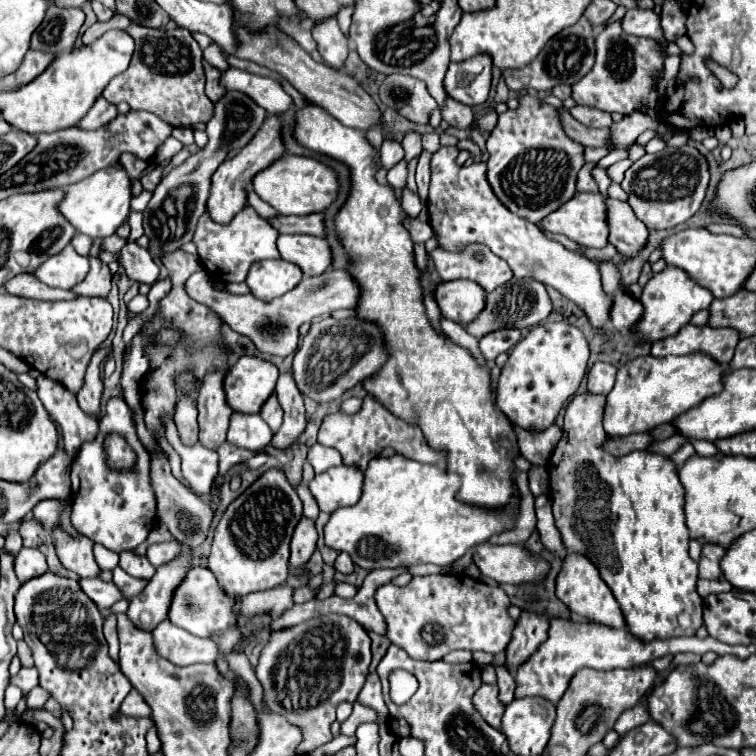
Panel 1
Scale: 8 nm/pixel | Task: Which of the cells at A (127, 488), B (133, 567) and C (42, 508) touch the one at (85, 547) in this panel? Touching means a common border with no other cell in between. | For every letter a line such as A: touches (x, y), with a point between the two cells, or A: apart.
A: touches (88, 538)
B: apart
C: touches (64, 531)

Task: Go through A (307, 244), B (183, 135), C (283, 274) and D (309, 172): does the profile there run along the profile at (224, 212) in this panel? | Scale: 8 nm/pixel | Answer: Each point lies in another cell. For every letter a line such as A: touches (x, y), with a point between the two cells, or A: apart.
A: apart
B: apart
C: apart
D: touches (265, 167)

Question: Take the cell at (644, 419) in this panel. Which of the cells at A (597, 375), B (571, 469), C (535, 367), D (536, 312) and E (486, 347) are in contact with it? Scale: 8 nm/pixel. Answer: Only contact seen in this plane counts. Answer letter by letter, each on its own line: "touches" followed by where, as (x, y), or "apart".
A: touches (614, 382)
B: touches (602, 418)
C: apart
D: apart
E: apart

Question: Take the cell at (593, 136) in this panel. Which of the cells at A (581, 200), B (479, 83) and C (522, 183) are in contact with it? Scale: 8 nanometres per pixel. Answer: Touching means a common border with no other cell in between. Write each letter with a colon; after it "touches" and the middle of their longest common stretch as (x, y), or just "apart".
A: apart
B: apart
C: touches (565, 132)

